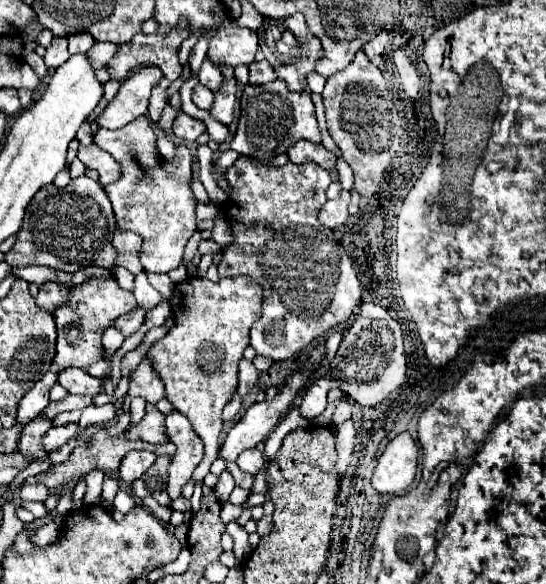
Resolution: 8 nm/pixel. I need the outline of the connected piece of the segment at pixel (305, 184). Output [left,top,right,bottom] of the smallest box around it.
[218,156,360,360]

